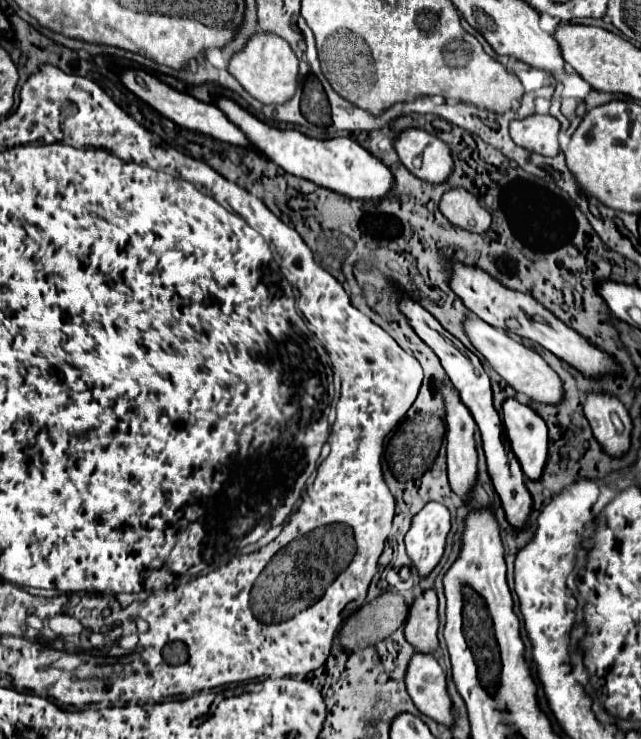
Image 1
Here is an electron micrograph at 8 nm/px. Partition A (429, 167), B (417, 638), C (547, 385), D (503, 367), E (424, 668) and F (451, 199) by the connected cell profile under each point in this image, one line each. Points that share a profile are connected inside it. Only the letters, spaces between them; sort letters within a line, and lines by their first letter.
A
B
C D
E
F

